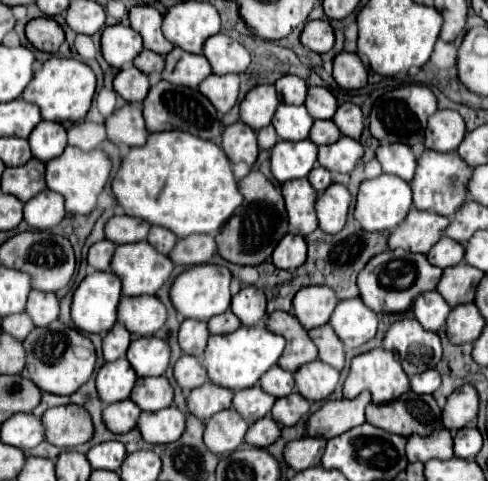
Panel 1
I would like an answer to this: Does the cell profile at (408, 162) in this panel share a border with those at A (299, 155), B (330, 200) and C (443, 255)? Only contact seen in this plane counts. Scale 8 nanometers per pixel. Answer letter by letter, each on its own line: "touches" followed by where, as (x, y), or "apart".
A: apart
B: apart
C: apart

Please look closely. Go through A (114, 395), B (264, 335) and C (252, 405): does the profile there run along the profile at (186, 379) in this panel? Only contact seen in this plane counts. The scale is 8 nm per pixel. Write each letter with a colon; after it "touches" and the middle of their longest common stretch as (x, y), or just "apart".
A: apart
B: touches (204, 369)
C: apart

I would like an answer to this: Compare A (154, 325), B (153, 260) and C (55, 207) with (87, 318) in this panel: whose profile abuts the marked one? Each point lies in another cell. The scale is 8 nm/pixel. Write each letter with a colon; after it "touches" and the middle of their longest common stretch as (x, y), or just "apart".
A: touches (117, 309)
B: touches (119, 280)
C: apart

